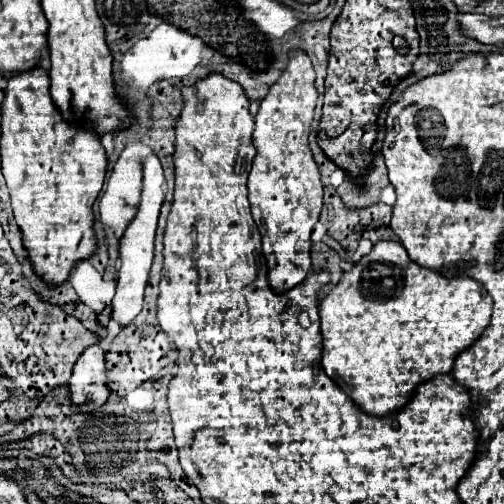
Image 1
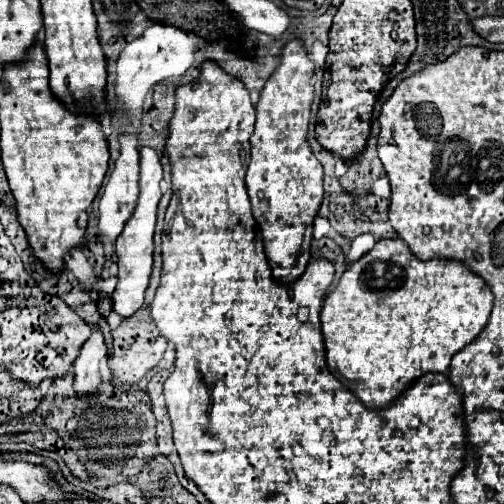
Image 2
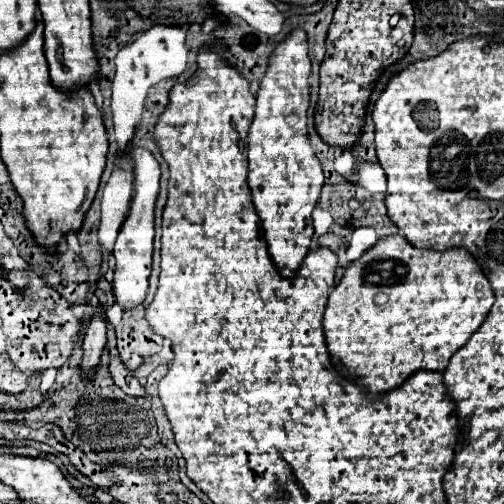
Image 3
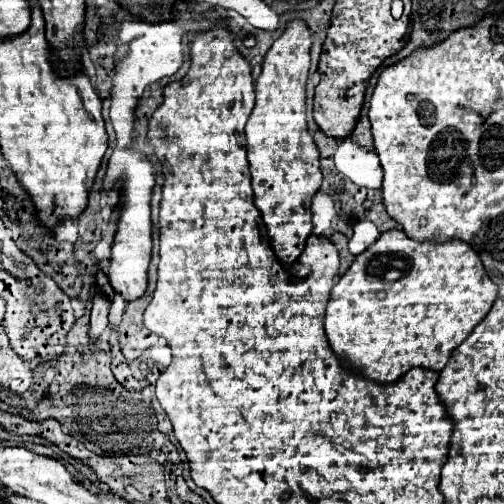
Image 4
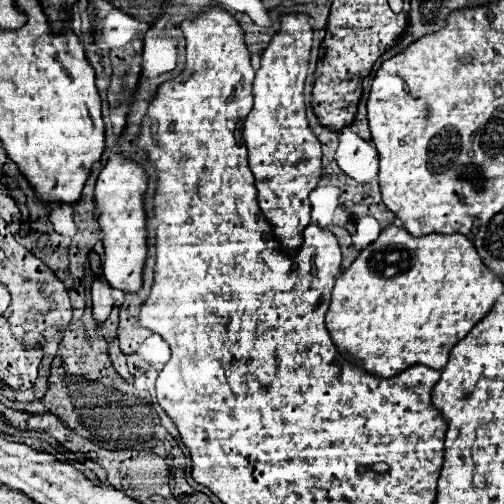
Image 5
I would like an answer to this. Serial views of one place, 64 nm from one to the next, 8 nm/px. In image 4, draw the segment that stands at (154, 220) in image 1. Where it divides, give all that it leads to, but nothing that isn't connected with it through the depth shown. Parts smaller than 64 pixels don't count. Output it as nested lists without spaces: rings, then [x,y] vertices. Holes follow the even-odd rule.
[[[114,150],[102,180],[104,190],[108,188],[118,188],[118,206],[116,206],[116,236],[112,242],[112,258],[110,258],[110,266],[108,266],[108,280],[112,284],[112,288],[122,294],[124,300],[134,300],[140,298],[146,292],[146,272],[148,272],[148,262],[150,262],[150,250],[152,250],[152,220],[150,220],[150,194],[152,194],[152,186],[154,186],[154,168],[152,164],[146,160],[144,154],[140,152],[132,152],[132,150]]]

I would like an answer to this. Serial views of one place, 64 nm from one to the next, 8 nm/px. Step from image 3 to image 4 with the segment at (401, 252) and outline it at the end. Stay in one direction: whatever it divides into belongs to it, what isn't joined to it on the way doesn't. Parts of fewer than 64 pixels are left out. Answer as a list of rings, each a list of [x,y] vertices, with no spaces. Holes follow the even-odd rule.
[[[394,228],[356,256],[346,274],[330,292],[326,308],[326,336],[338,358],[346,358],[350,370],[374,380],[396,382],[410,368],[432,368],[440,372],[450,352],[484,320],[498,296],[498,286],[486,274],[478,254],[462,240],[414,242],[404,230]]]

